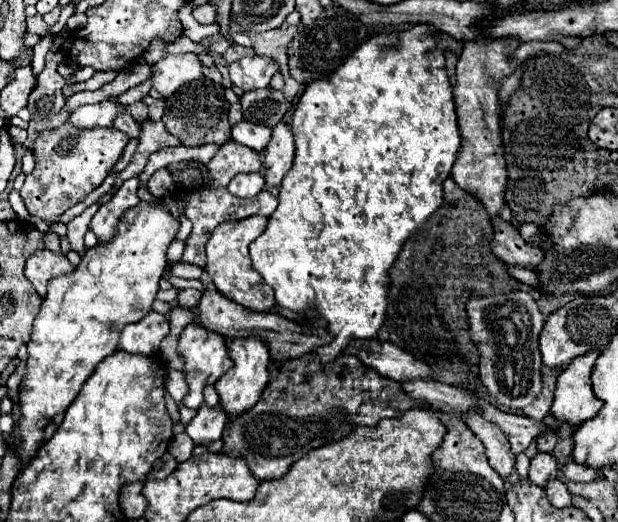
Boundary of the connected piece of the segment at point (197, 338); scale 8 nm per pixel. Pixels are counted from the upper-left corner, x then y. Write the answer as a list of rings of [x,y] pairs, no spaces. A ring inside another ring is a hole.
[[[191,322],[183,334],[181,334],[181,342],[179,342],[179,352],[185,358],[185,376],[187,376],[187,384],[189,384],[189,394],[185,396],[183,404],[187,408],[197,410],[203,404],[203,386],[205,384],[213,384],[223,372],[227,372],[233,366],[233,360],[229,358],[229,350],[227,350],[227,338],[211,332],[207,328],[203,328],[199,322]]]

